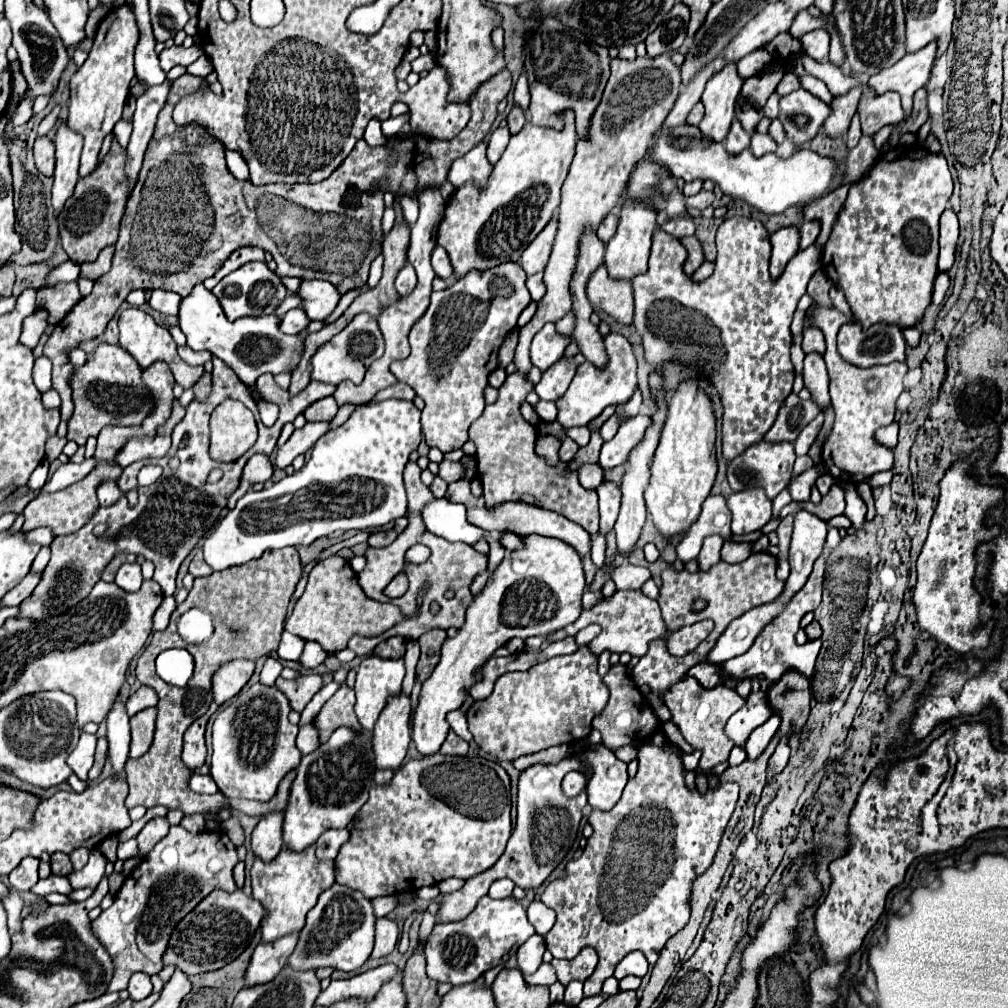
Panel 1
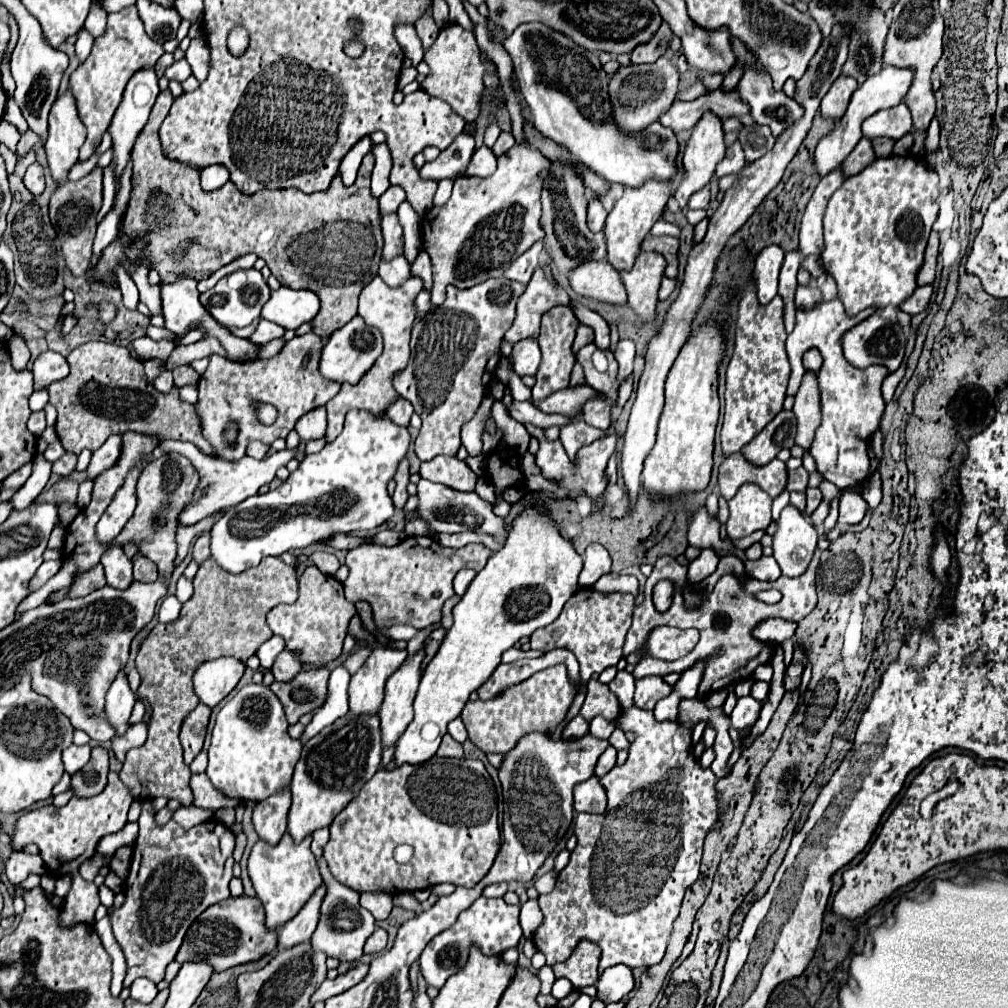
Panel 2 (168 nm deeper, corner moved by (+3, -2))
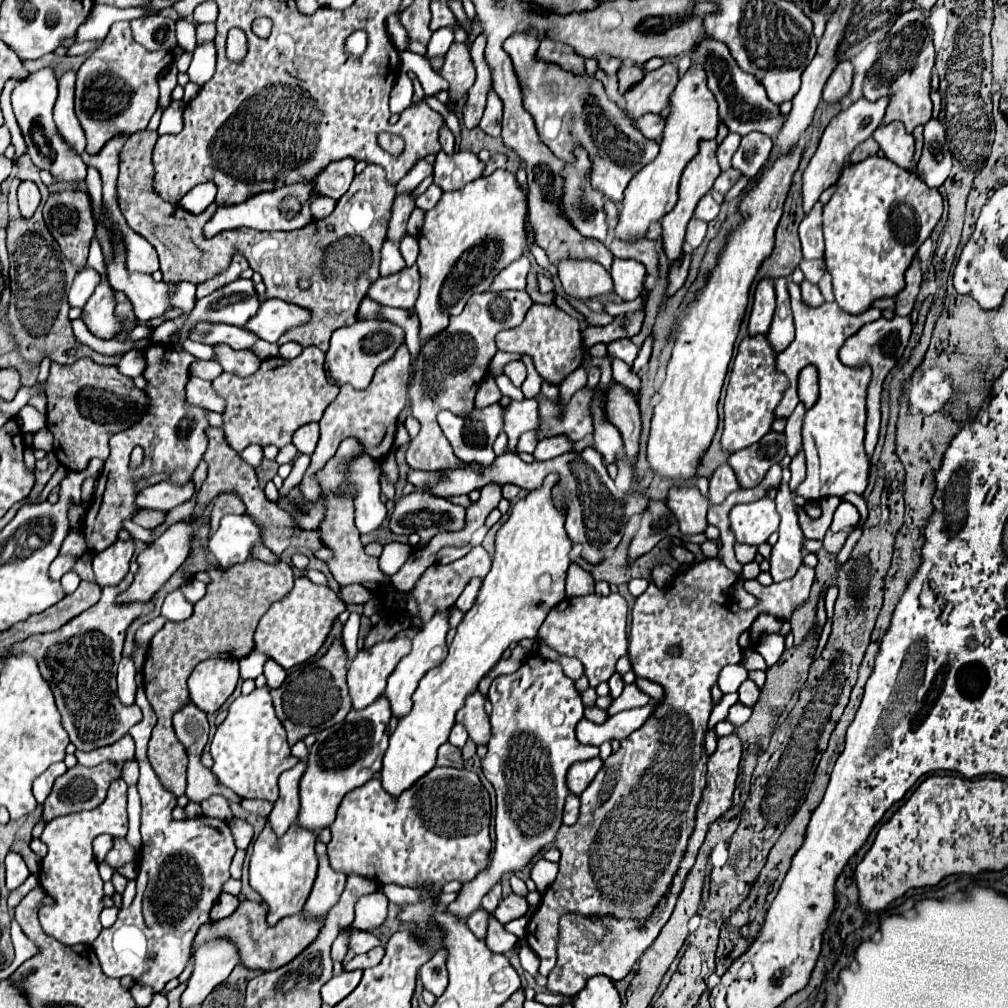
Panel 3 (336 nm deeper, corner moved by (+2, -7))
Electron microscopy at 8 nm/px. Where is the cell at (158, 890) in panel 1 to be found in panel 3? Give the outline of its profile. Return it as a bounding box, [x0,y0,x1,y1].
[91,687,237,991]

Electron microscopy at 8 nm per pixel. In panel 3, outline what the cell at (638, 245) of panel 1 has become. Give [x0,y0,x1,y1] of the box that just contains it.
[615,65,719,241]

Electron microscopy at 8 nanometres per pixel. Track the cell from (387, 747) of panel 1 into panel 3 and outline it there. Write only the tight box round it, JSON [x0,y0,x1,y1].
[385,611,449,719]

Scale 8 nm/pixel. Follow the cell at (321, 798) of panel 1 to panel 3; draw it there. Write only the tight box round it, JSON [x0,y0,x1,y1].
[299,695,391,831]

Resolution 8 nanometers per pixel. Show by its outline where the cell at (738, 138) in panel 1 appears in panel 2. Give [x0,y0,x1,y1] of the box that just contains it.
[716,140,746,178]

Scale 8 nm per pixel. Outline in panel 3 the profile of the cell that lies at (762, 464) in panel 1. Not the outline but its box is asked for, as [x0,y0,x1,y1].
[709,463,739,505]

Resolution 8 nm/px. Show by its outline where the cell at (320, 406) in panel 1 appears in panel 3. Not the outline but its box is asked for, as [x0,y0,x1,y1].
[293,423,319,455]

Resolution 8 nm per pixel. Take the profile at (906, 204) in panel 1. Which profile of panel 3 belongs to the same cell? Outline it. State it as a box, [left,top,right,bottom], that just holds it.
[823,157,943,315]

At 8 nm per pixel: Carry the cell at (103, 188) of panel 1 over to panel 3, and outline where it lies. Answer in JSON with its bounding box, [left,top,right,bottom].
[43,191,95,269]

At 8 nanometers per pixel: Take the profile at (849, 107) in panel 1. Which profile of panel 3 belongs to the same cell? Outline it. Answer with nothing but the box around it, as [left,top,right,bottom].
[823,61,853,103]

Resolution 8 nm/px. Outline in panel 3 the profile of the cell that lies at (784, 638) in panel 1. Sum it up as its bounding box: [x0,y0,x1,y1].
[527,559,813,977]

